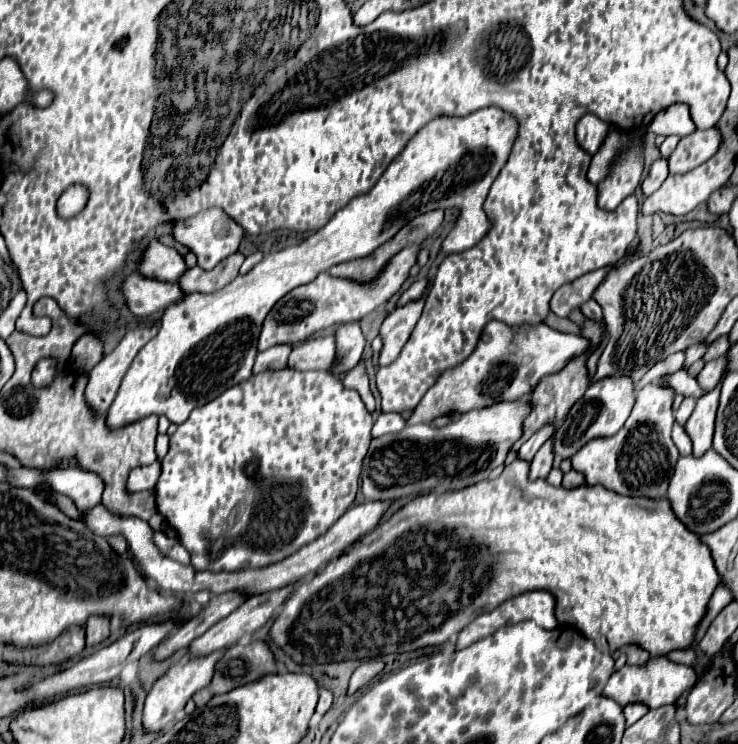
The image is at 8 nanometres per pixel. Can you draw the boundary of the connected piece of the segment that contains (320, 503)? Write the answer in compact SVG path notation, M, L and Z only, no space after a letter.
M282 368L282 370L266 370L260 372L232 388L228 388L224 394L220 394L216 400L192 410L186 424L180 424L178 430L170 436L170 450L162 460L162 474L156 484L156 506L158 512L176 528L180 544L188 550L192 556L192 566L198 570L212 570L212 572L236 572L244 568L262 568L268 564L274 564L278 560L284 560L286 556L292 556L298 552L298 548L310 544L316 540L330 524L342 516L354 502L354 496L360 486L360 470L362 460L370 446L370 430L372 430L372 416L366 410L362 398L358 392L348 390L342 386L342 380L328 374L328 372L300 372L294 368Z

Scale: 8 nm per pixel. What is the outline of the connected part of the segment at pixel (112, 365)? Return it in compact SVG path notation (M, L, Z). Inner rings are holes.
M134 328L128 330L122 342L106 354L92 370L86 386L86 400L94 412L104 412L114 402L122 376L128 372L132 360L146 342L156 336L158 328Z

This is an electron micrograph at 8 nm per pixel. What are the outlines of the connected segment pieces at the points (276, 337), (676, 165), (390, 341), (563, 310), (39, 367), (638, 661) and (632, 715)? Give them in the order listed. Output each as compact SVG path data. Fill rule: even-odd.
M408 246L402 252L398 252L386 264L386 268L378 276L378 280L368 286L362 286L362 284L356 284L356 282L344 280L344 278L334 278L328 272L322 272L322 276L318 276L314 282L294 288L294 292L288 292L268 312L268 316L262 324L260 338L258 338L258 350L262 352L276 344L296 344L324 328L330 328L332 324L362 320L366 314L370 314L374 308L382 306L386 300L392 298L392 294L396 294L400 290L400 286L406 282L406 278L410 274L410 268L416 264L418 250L420 250L420 246Z
M716 128L696 130L690 136L684 136L670 156L670 172L682 174L694 170L702 162L706 162L706 158L712 158L712 154L718 150L718 144L720 134Z
M424 300L410 302L406 306L396 308L396 312L388 314L380 328L380 336L384 340L384 348L380 352L380 366L386 366L393 362L400 354L402 346L406 344L414 324L420 318L420 312L424 308Z
M600 268L600 270L596 270L596 272L590 272L590 274L584 274L584 276L580 276L578 280L574 280L574 282L568 282L568 284L564 284L562 288L558 288L556 290L556 294L552 296L552 300L550 300L550 310L556 314L556 316L560 316L560 318L564 318L564 316L568 316L574 308L578 308L580 304L584 304L586 300L590 300L592 298L592 292L598 288L598 284L602 282L602 274L606 272L606 268Z
M43 358L37 363L34 372L32 372L32 384L36 388L44 388L54 380L54 374L56 374L56 360Z
M626 648L626 656L628 656L628 662L626 664L630 664L630 666L644 666L646 662L648 662L648 658L650 656L646 656L646 652L642 652L640 648Z
M628 704L624 706L624 716L626 716L626 726L632 726L634 722L638 722L648 710L642 704Z

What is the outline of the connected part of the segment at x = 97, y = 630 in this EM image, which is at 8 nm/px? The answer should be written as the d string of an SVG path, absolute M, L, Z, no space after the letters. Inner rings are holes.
M90 616L86 622L86 646L94 648L102 640L108 638L110 634L110 618L108 616Z

